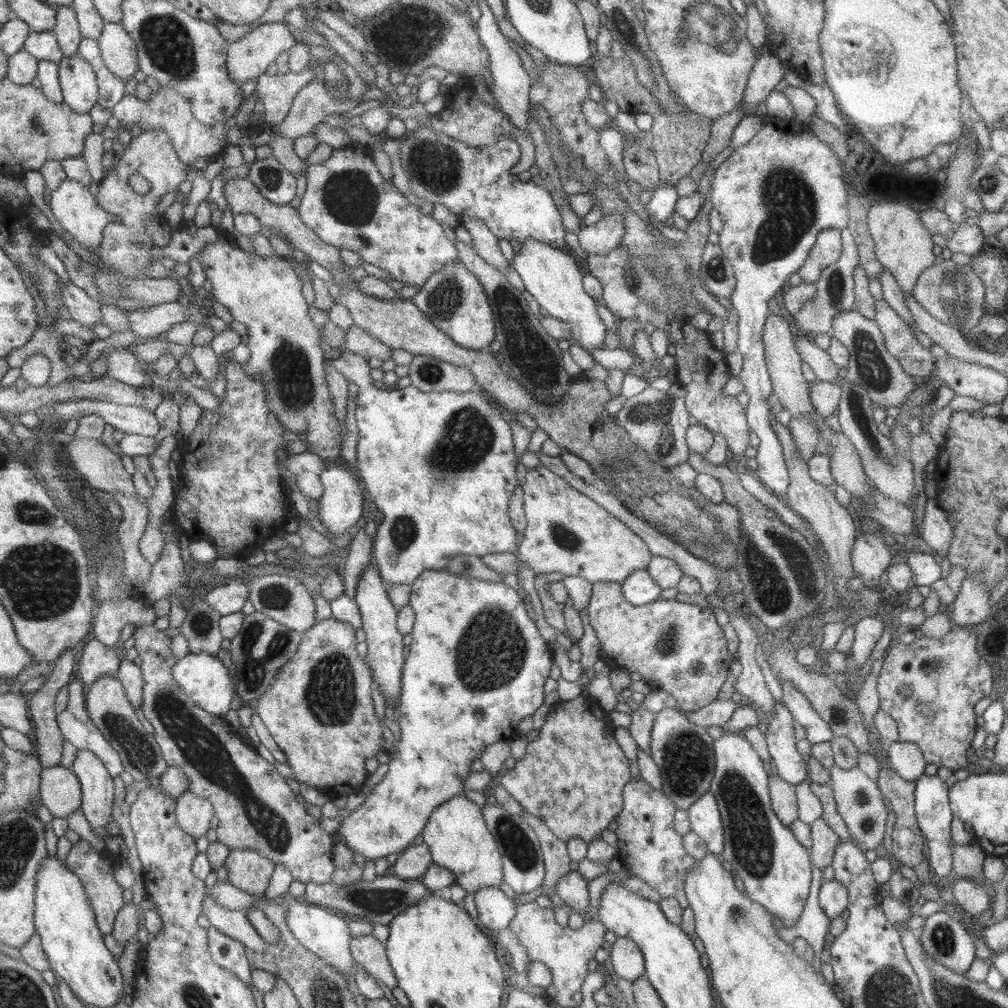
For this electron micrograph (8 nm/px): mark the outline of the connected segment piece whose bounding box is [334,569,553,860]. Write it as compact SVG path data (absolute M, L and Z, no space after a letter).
M444 569L424 570L416 581L411 584L411 595L409 605L413 608L415 621L412 629L412 642L407 648L404 666L401 674L400 696L397 698L398 706L395 710L395 722L400 726L400 740L395 743L397 748L396 756L388 763L389 769L384 774L382 781L374 787L372 793L365 796L366 799L355 811L346 812L340 816L340 827L334 836L344 842L351 850L356 850L358 854L365 856L367 860L388 856L394 852L402 852L408 845L412 844L418 834L422 834L430 815L437 806L447 800L454 798L458 792L463 792L464 781L472 774L470 766L472 761L484 752L489 744L494 742L511 740L517 736L517 726L524 718L532 717L536 710L544 704L544 682L550 674L552 666L552 653L549 643L544 641L538 632L534 619L528 617L524 607L523 598L516 591L515 585L500 582L490 582L486 580L476 580L476 578L464 578L464 576L454 576Z

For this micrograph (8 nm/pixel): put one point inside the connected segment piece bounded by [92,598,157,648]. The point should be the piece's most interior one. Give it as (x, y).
(111, 616)

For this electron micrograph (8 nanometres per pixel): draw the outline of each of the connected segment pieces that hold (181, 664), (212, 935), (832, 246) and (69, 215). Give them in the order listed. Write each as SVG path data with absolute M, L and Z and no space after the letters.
M207 652L188 653L188 655L178 659L176 666L172 669L172 676L181 686L184 694L187 694L198 708L202 708L209 714L223 717L230 710L236 689L231 673L232 670L224 667L217 656Z
M212 926L207 929L207 938L212 961L220 968L232 972L248 987L252 985L251 966L245 955L246 946L242 945L240 941L224 935Z
M822 230L816 238L814 247L808 253L803 267L799 270L799 276L804 283L814 283L820 278L822 270L830 264L834 264L842 252L842 240L840 230Z
M64 179L60 183L60 186L51 192L50 208L58 222L60 222L60 226L62 226L74 240L77 240L80 245L84 246L84 248L93 252L94 249L97 249L100 244L102 244L104 227L108 224L110 215L96 202L96 199L92 196L87 186L84 186L77 180Z

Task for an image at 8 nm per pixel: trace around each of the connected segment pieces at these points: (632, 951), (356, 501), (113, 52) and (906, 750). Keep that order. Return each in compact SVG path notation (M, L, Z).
M618 937L612 945L607 964L614 976L624 978L630 983L634 983L645 972L642 952L631 939L624 937Z
M339 462L330 463L319 478L323 484L319 520L335 536L349 532L364 514L362 483Z
M105 23L97 40L101 57L108 70L123 81L138 70L137 46L126 30L117 23Z
M898 740L887 743L886 748L889 766L904 780L916 781L923 775L927 762L916 744Z

